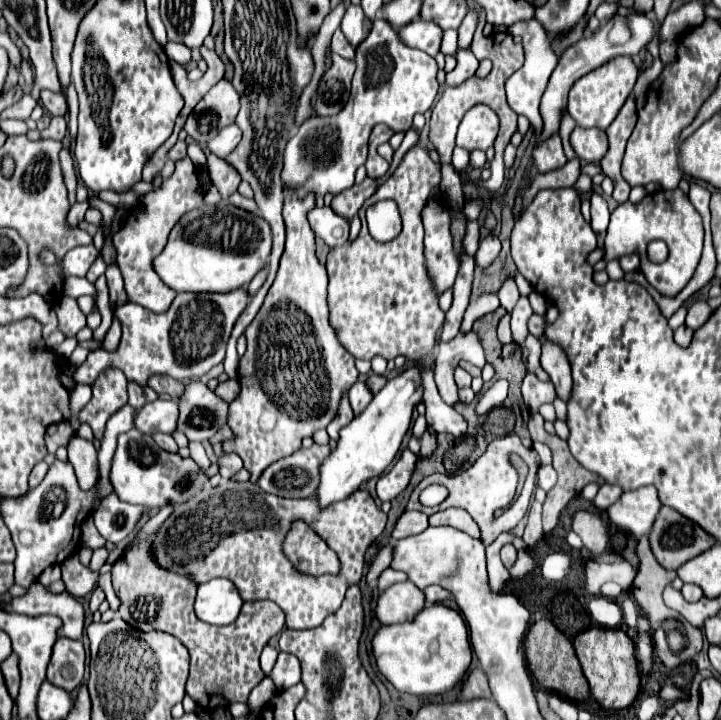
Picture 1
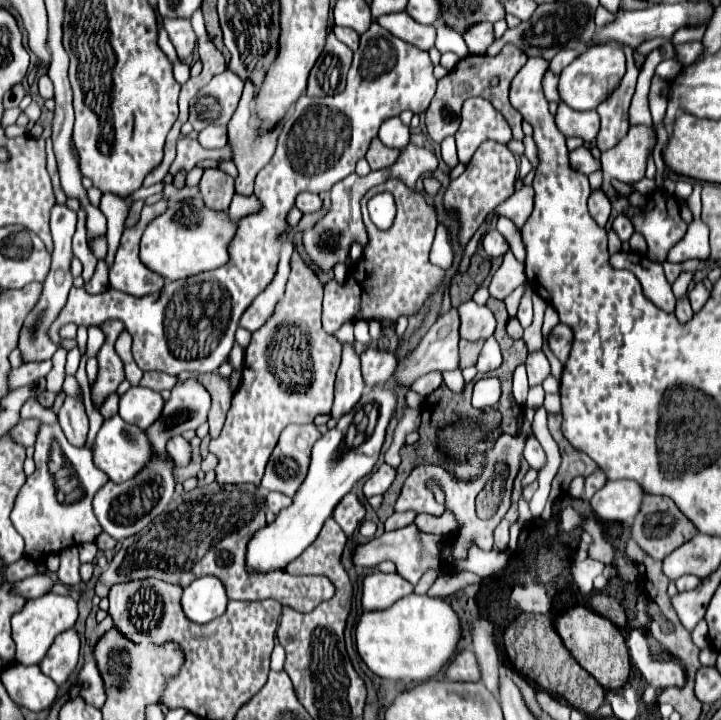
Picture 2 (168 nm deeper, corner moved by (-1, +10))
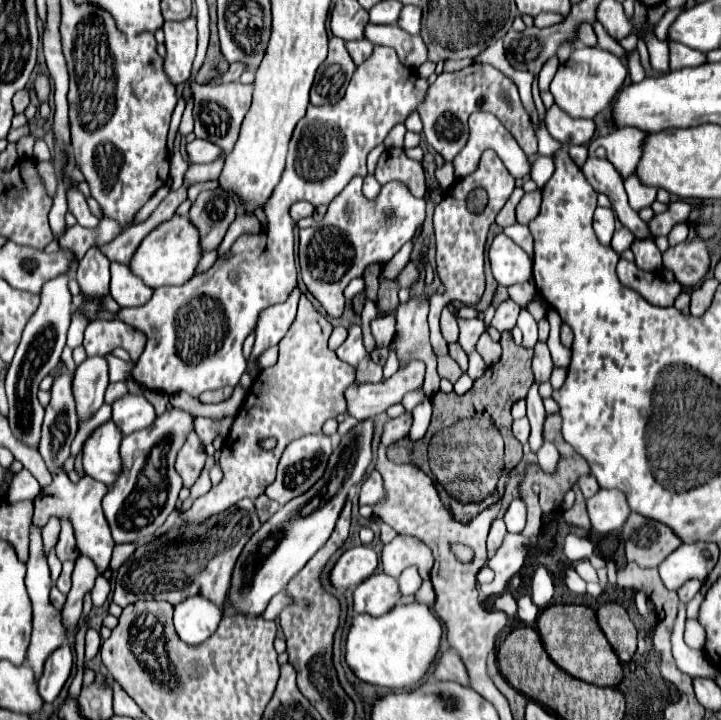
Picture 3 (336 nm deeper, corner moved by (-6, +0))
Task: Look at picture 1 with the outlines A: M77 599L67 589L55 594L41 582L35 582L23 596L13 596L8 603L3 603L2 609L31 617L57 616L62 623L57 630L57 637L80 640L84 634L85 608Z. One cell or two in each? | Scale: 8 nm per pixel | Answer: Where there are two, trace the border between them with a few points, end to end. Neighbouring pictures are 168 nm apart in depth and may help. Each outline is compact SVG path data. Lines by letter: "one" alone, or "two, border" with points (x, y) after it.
A: one

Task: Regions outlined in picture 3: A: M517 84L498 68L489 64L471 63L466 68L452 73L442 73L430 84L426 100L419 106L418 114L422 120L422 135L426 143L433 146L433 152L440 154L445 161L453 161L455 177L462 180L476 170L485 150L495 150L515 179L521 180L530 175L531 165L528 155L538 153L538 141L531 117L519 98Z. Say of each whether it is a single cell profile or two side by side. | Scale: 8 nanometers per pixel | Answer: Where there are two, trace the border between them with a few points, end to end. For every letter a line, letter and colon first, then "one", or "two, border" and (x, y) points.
A: two, border (527, 155), (493, 114), (488, 111), (477, 110), (468, 117), (467, 139), (452, 160)

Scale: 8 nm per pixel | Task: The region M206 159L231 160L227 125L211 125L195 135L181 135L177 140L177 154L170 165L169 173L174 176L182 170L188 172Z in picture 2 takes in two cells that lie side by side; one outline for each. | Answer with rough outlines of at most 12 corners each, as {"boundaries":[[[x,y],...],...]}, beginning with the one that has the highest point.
{"boundaries":[[[227,125],[207,126],[195,134],[202,149],[228,145]],[[181,135],[170,165],[174,176],[206,159],[231,160],[230,146],[202,149],[196,135]]]}

